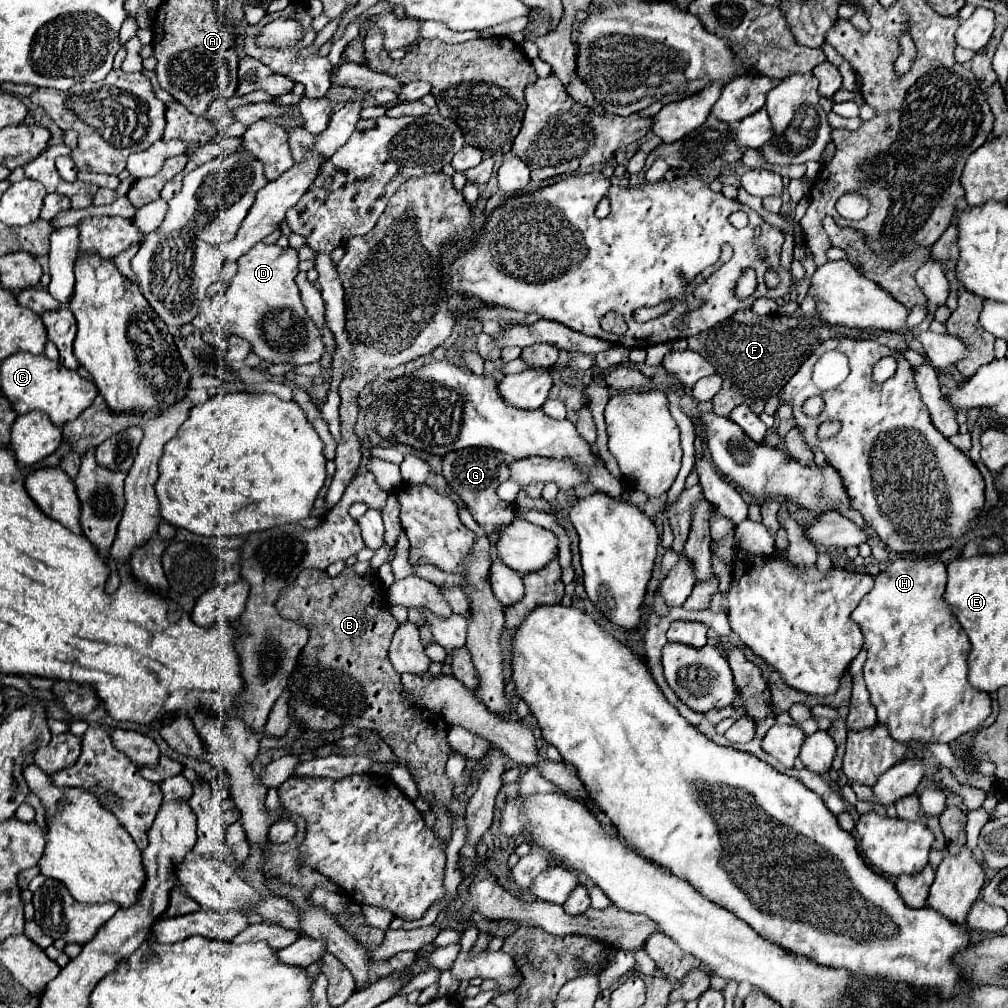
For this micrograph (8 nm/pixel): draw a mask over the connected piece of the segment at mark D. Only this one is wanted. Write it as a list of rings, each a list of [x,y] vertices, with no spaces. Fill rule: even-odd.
[[[258,242],[238,260],[236,276],[230,280],[224,300],[216,312],[216,322],[224,332],[248,340],[254,354],[270,364],[314,364],[324,354],[320,328],[304,310],[300,290],[294,282],[296,274],[298,252],[294,248]]]

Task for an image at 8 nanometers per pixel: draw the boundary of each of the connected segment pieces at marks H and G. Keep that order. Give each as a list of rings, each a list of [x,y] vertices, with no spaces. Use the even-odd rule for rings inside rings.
[[[916,558],[916,560],[894,560],[888,564],[888,568],[884,572],[880,572],[874,580],[874,588],[862,598],[862,602],[858,604],[858,608],[852,612],[852,622],[856,622],[864,634],[864,650],[868,654],[866,664],[864,664],[864,682],[866,688],[870,692],[870,702],[874,704],[876,712],[878,712],[878,722],[884,722],[890,730],[890,736],[896,738],[898,742],[910,742],[910,740],[920,740],[920,742],[954,742],[956,738],[974,732],[990,714],[990,694],[976,690],[970,682],[968,682],[968,668],[966,668],[966,656],[970,652],[970,642],[966,632],[962,630],[962,626],[958,624],[956,616],[952,614],[950,606],[944,602],[944,590],[946,590],[946,566],[938,560],[930,560],[930,558]]]
[[[466,448],[450,452],[442,458],[442,476],[446,478],[450,488],[454,488],[462,496],[474,520],[486,530],[486,534],[492,534],[496,526],[510,524],[514,520],[514,510],[506,510],[510,504],[500,500],[496,494],[496,488],[510,478],[510,468],[502,452],[492,448]]]

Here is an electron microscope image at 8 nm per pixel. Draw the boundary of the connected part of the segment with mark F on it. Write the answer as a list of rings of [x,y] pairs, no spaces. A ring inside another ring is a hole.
[[[738,310],[732,320],[724,320],[722,324],[716,324],[710,330],[690,336],[688,348],[698,352],[700,356],[704,356],[706,360],[710,360],[710,364],[714,364],[714,368],[718,370],[716,374],[722,376],[722,380],[724,380],[722,390],[712,398],[714,412],[718,416],[728,416],[732,412],[732,408],[736,408],[740,404],[750,406],[750,410],[754,414],[762,414],[766,400],[780,394],[780,390],[790,380],[790,376],[794,376],[794,372],[800,368],[802,360],[806,360],[806,356],[810,356],[810,352],[814,352],[814,348],[818,348],[818,344],[822,344],[826,338],[874,338],[876,342],[880,342],[892,350],[898,350],[898,352],[908,350],[904,336],[898,332],[870,332],[870,330],[860,330],[860,328],[830,326],[828,322],[822,322],[816,316],[784,316],[784,314],[758,316],[752,310]]]

